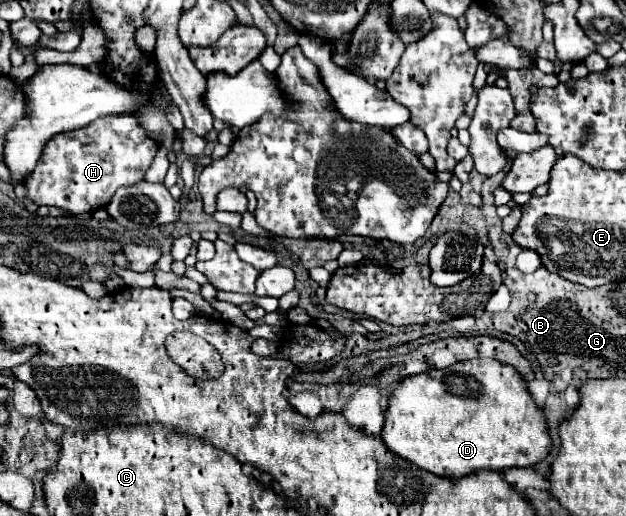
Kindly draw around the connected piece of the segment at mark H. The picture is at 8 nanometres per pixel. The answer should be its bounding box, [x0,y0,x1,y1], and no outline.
[23,115,157,213]

